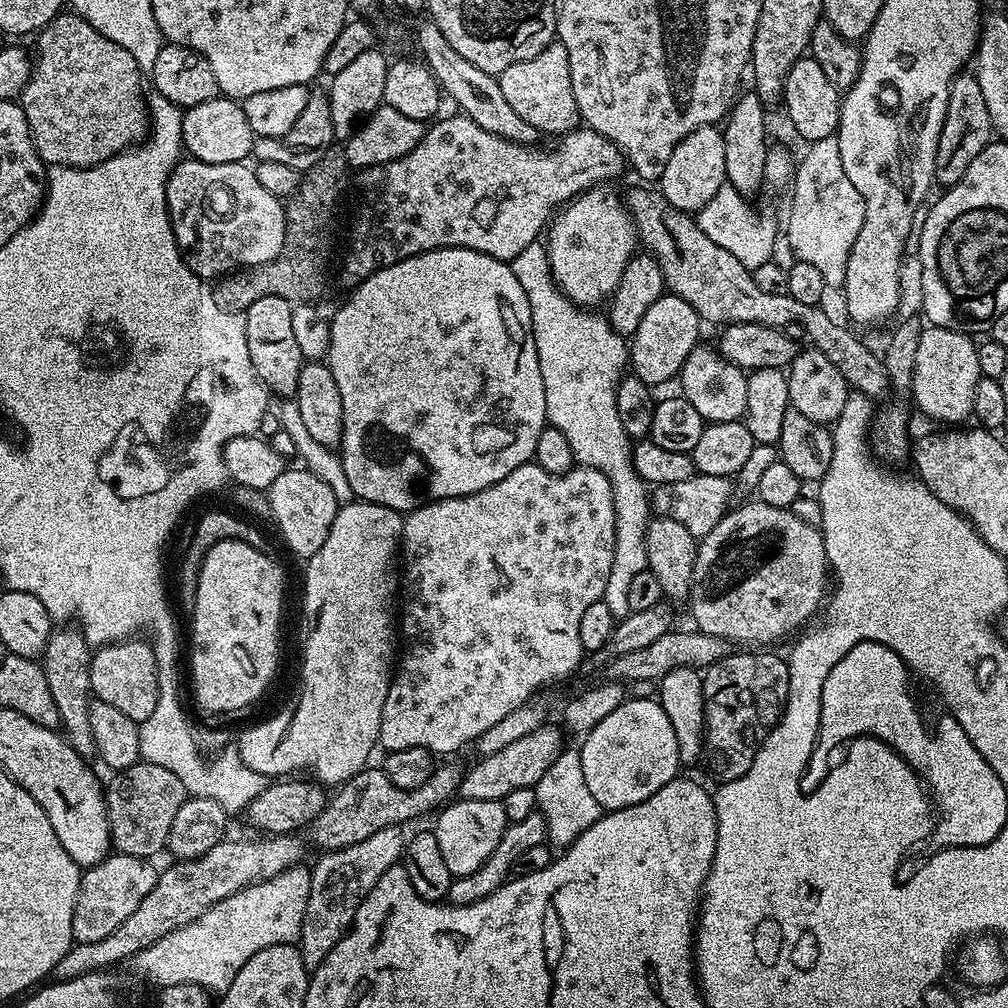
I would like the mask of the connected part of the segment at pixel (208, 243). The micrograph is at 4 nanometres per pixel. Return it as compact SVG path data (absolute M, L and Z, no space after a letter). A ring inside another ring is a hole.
M184 158L168 176L166 202L172 219L174 238L184 256L184 263L190 266L195 276L205 282L212 282L225 274L275 260L284 245L284 204L260 185L255 171L251 167L247 168L248 166L244 162L207 164L201 160Z

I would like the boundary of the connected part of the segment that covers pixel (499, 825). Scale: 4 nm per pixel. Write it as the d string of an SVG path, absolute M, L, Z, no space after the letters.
M456 798L447 806L441 807L438 815L440 817L436 820L434 831L438 846L442 849L442 859L446 861L446 867L454 878L474 874L474 870L478 870L478 866L482 866L482 862L486 862L490 854L494 854L494 846L498 846L510 823L503 803L498 800L478 802Z

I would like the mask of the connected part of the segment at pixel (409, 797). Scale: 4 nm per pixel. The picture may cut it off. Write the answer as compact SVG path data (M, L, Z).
M437 763L430 778L417 789L400 789L391 782L383 767L365 767L335 789L334 795L325 804L322 814L314 818L306 835L325 853L363 842L386 827L404 826L407 820L416 820L428 811L439 809L459 793L462 768L456 764Z

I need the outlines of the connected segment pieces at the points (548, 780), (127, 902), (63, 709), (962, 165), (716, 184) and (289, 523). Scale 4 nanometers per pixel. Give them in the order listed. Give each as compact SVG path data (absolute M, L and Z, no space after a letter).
M564 749L554 760L554 765L543 772L535 789L537 809L546 818L548 840L555 847L565 848L571 845L602 815L594 794L587 789L579 749Z
M109 854L93 868L83 869L74 906L73 937L79 942L98 942L106 938L106 934L114 934L114 930L118 930L118 926L138 910L142 898L154 890L158 868L152 864L155 863L143 856Z
M57 627L49 638L44 648L42 667L46 684L50 686L50 694L54 697L54 706L58 706L63 735L79 756L92 758L97 755L94 733L90 730L90 706L94 699L90 686L93 653L79 631L67 632L64 628L67 627Z
M961 74L954 78L950 86L950 102L946 106L946 118L942 122L942 134L938 138L936 155L936 179L940 186L958 183L962 174L982 154L987 144L993 143L994 129L990 122L990 110L986 110L986 97L982 95L982 86L978 86L975 75Z
M707 124L698 126L678 146L674 146L674 154L670 154L670 162L666 162L666 170L662 170L658 181L658 191L666 202L678 210L689 214L698 214L718 194L718 190L726 183L726 142L723 131L719 127Z
M304 466L285 467L278 478L266 489L272 507L271 519L276 520L276 528L284 539L284 544L296 556L309 558L317 554L326 542L327 535L334 523L338 503L330 486L316 477Z

